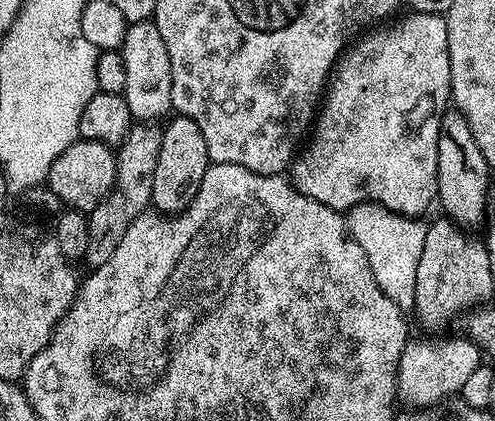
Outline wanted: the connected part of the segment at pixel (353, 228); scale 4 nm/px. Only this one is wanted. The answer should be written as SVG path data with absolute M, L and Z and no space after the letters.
M374 201L353 206L346 214L346 219L347 230L353 239L357 239L357 243L361 243L361 251L365 251L365 259L369 259L369 267L373 267L373 275L381 291L389 295L389 299L393 299L399 309L414 310L417 263L421 263L421 247L425 247L427 225L422 220L389 211Z

